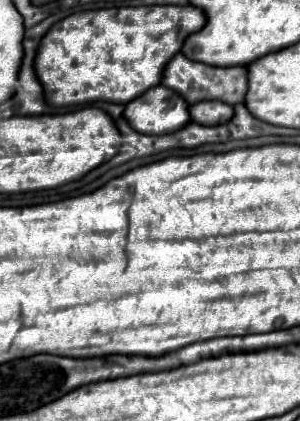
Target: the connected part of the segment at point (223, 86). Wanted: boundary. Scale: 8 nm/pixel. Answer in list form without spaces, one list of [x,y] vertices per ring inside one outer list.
[[[180,52],[164,68],[164,78],[160,80],[160,84],[168,86],[170,90],[176,90],[188,104],[196,104],[200,100],[220,100],[226,104],[238,104],[244,102],[244,94],[246,94],[246,70],[244,66],[230,66],[230,68],[208,66],[202,62],[188,60]]]

